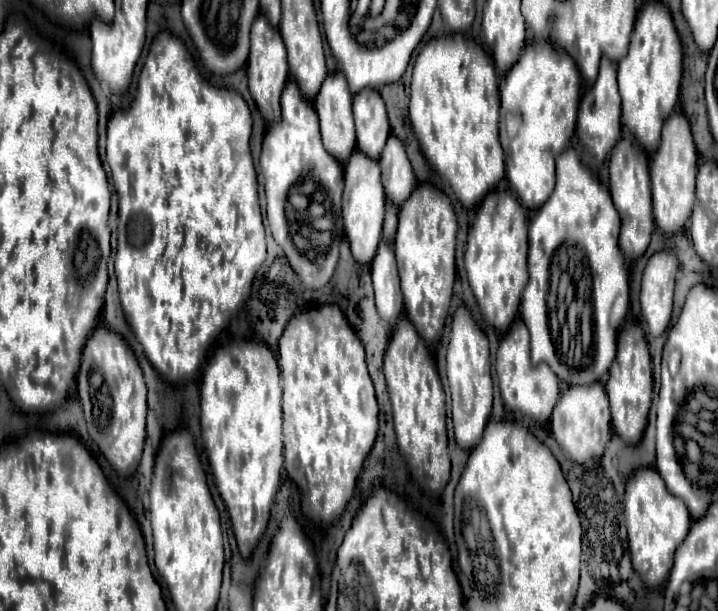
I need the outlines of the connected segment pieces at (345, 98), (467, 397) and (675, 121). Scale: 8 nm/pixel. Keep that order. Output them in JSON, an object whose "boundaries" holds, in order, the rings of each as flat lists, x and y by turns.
{"boundaries":[[[344,72,328,74,320,92,314,98,314,108,320,116,322,142,326,150,340,162,348,160,348,152,356,148,352,120,352,92]],[[460,304,454,312,448,344,448,380,452,396,452,422,460,448,474,448,480,442,484,426,492,410,492,374,490,374,490,348,482,328,472,318,466,304]],[[682,110,672,112,664,120,662,140,650,160,652,206,656,226,662,234,678,232,690,218,694,208,694,180,698,172,698,152,690,132,690,122]]]}

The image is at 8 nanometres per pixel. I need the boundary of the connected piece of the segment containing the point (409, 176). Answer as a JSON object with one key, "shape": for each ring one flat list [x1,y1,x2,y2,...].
{"shape":[[390,134,388,144,386,144,378,164,382,168,382,184,384,184,386,196,394,204,402,204,410,196,412,188,416,186,416,180,414,180,416,176,414,176,410,160,408,160,406,146,396,134]]}

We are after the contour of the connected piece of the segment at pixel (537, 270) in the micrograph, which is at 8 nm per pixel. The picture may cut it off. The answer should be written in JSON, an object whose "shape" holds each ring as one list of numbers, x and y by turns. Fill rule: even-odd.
{"shape":[[576,148,564,150,556,158,556,188,548,200,532,218,528,228,528,274,530,280,522,294,522,320,530,330,532,338,532,364,546,362,552,366,556,376,566,384,592,384,600,382,608,372,616,356,616,332,620,322,628,312,628,268,624,252,620,250,620,216,612,204,608,188,598,180,598,176,580,160],[562,242,580,246,590,262,592,272,592,300,594,300,594,344,596,352,592,354,592,364,584,364,580,372,568,368,556,356,552,336,548,332,548,310,544,308,544,292,548,292,548,276,552,254,560,248]]}

